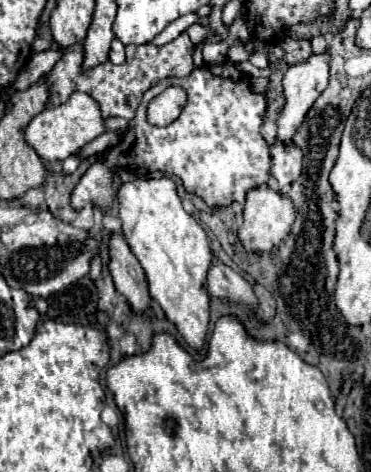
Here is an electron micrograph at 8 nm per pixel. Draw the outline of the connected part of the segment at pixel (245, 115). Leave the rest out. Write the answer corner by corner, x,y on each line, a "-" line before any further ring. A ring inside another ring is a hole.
224,61
222,65
204,65
200,69
194,69
184,79
174,77
174,79
160,81
158,85
150,87
144,93
142,105
138,107
136,117
130,121
122,143
112,147
110,151
106,151
104,159
98,159
96,163
92,163
92,167
84,173
84,177
80,179
80,183
76,185
76,189
72,193
72,207
82,209
84,205
92,203
92,205
100,205
100,207
104,207
104,211
108,211
112,207
112,195
114,195
112,175
114,175
114,169
118,169
118,167
122,167
122,169
146,167
150,171
162,171
168,175
176,175
182,179
184,189
188,193
202,197
210,207
230,205
232,201
242,203
250,189
266,183
270,177
270,151
268,151
266,139
260,135
260,125
264,119
264,113
266,113
266,97
260,93
254,93
250,89
250,77
232,61
-
170,85
180,85
182,89
186,89
188,103
182,109
180,117
174,123
170,123
168,127
150,125
146,119
148,103

